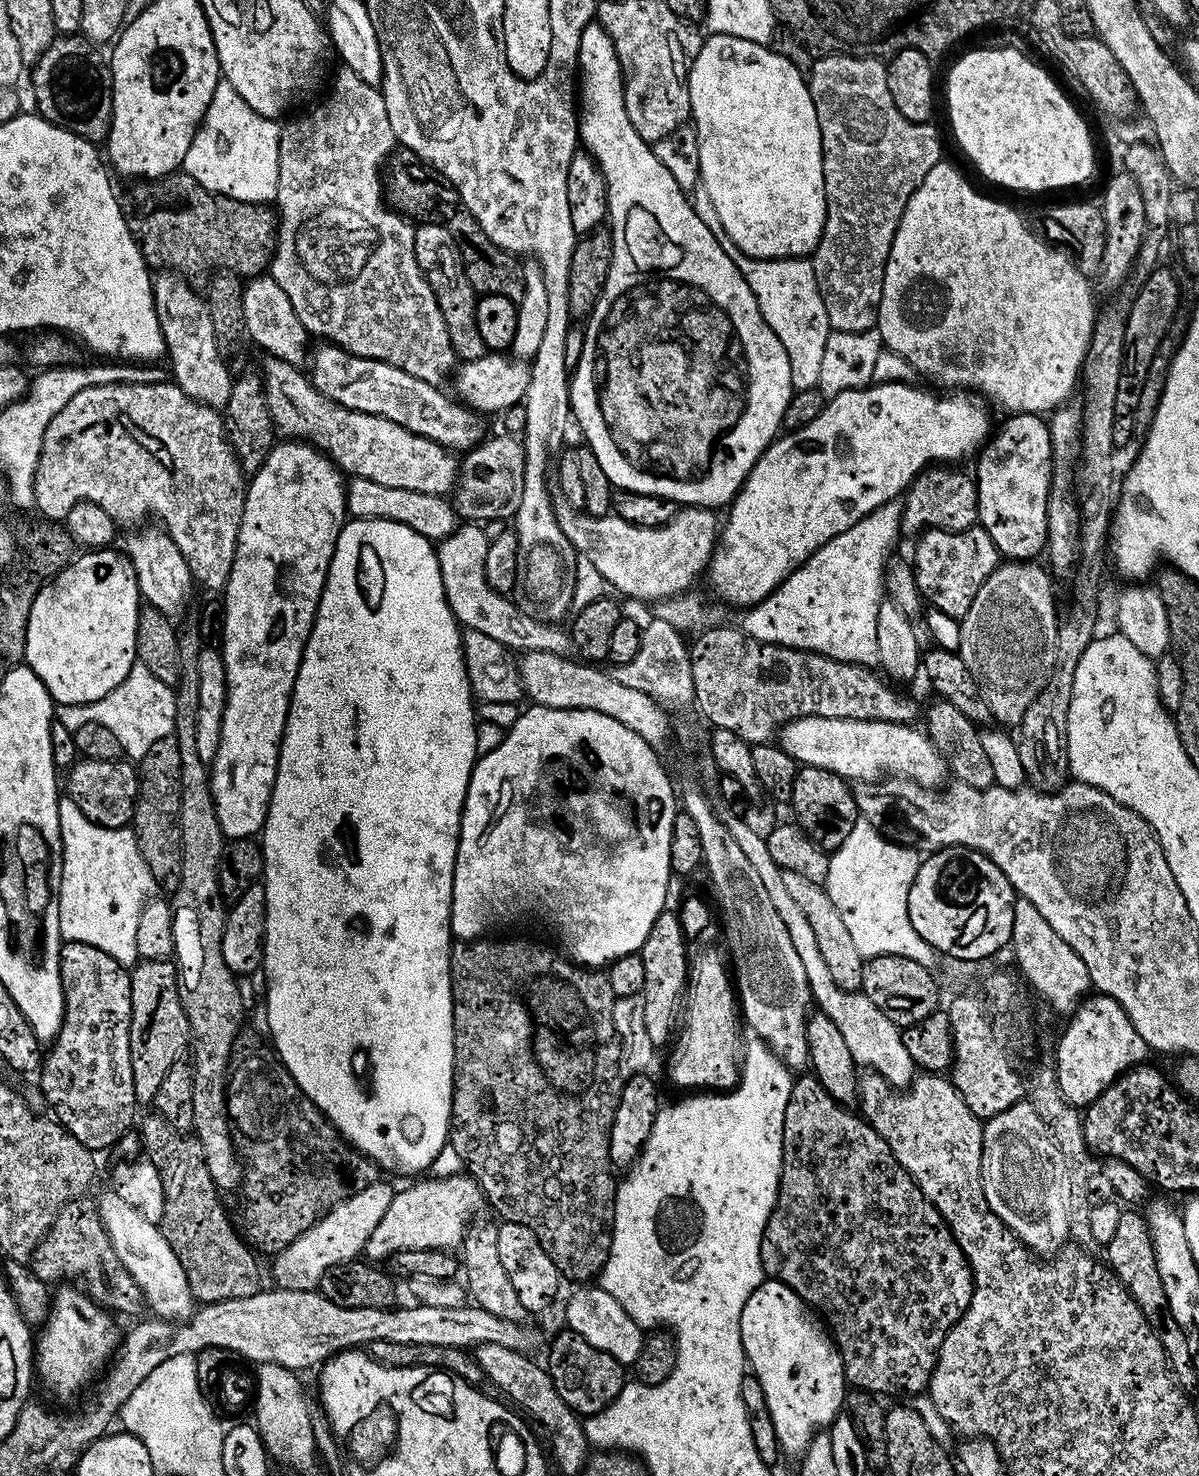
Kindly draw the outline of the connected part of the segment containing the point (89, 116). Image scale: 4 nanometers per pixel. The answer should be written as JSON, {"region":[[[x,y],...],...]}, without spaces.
{"region":[[[60,34],[30,68],[35,111],[97,146],[107,141],[112,125],[112,74],[105,53],[100,52],[97,45],[79,34]]]}

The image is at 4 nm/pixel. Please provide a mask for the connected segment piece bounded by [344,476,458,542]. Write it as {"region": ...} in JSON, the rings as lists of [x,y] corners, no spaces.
{"region":[[[351,477],[344,489],[346,512],[357,520],[389,520],[410,526],[427,540],[439,542],[452,535],[458,527],[458,517],[453,505],[443,496],[418,494],[418,490],[397,490],[394,486],[381,486],[370,478]]]}

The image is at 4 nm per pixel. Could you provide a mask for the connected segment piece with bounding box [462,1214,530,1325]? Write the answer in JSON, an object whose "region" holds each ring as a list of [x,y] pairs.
{"region":[[[480,1214],[468,1225],[462,1245],[462,1280],[475,1307],[494,1314],[494,1318],[523,1325],[524,1319],[529,1319],[530,1314],[526,1306],[522,1306],[518,1294],[514,1291],[514,1285],[510,1283],[510,1277],[502,1266],[502,1258],[498,1254],[498,1224],[495,1219],[492,1220],[487,1220],[484,1214]]]}

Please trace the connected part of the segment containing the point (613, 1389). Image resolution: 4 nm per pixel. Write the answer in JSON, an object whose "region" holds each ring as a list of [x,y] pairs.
{"region":[[[561,1330],[553,1338],[548,1348],[546,1367],[554,1382],[554,1390],[562,1394],[562,1402],[566,1402],[566,1406],[574,1409],[581,1418],[597,1416],[603,1408],[610,1406],[610,1402],[618,1398],[626,1383],[625,1365],[610,1358],[610,1354],[598,1350],[598,1346],[590,1346],[586,1338],[567,1330]]]}

